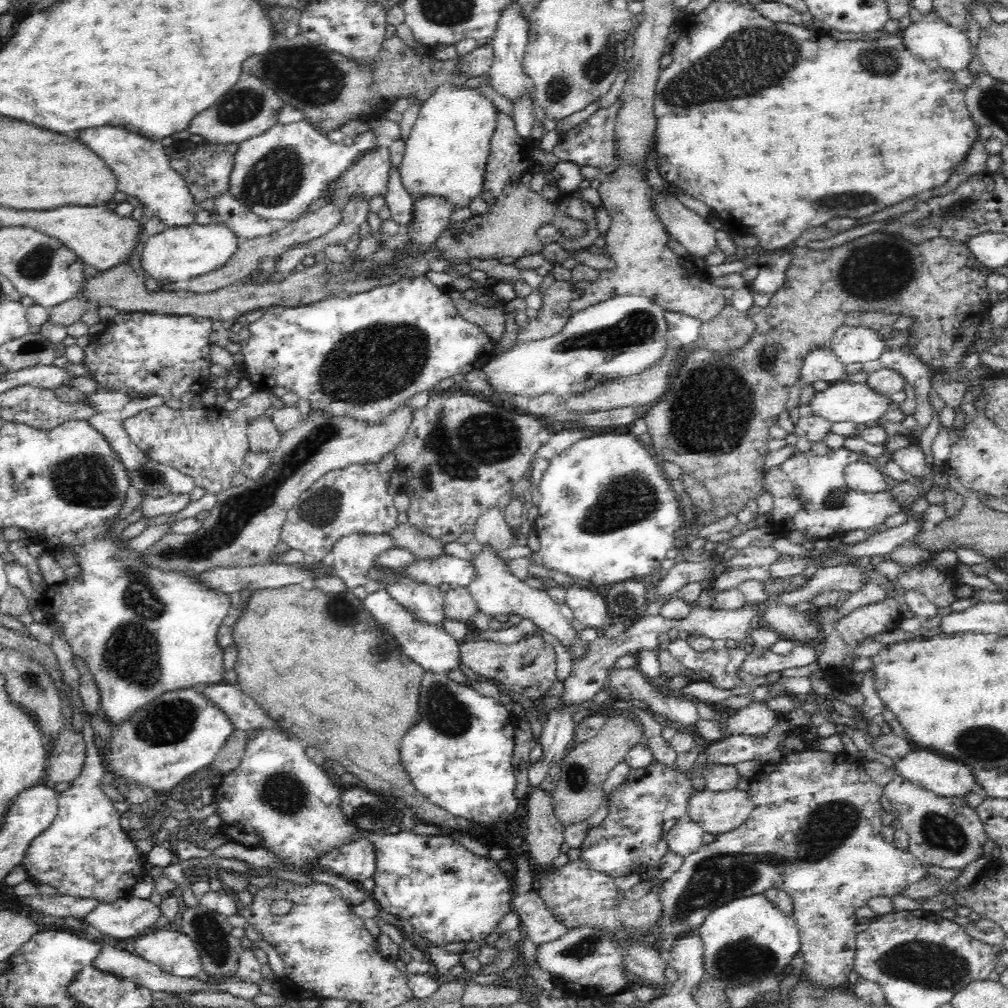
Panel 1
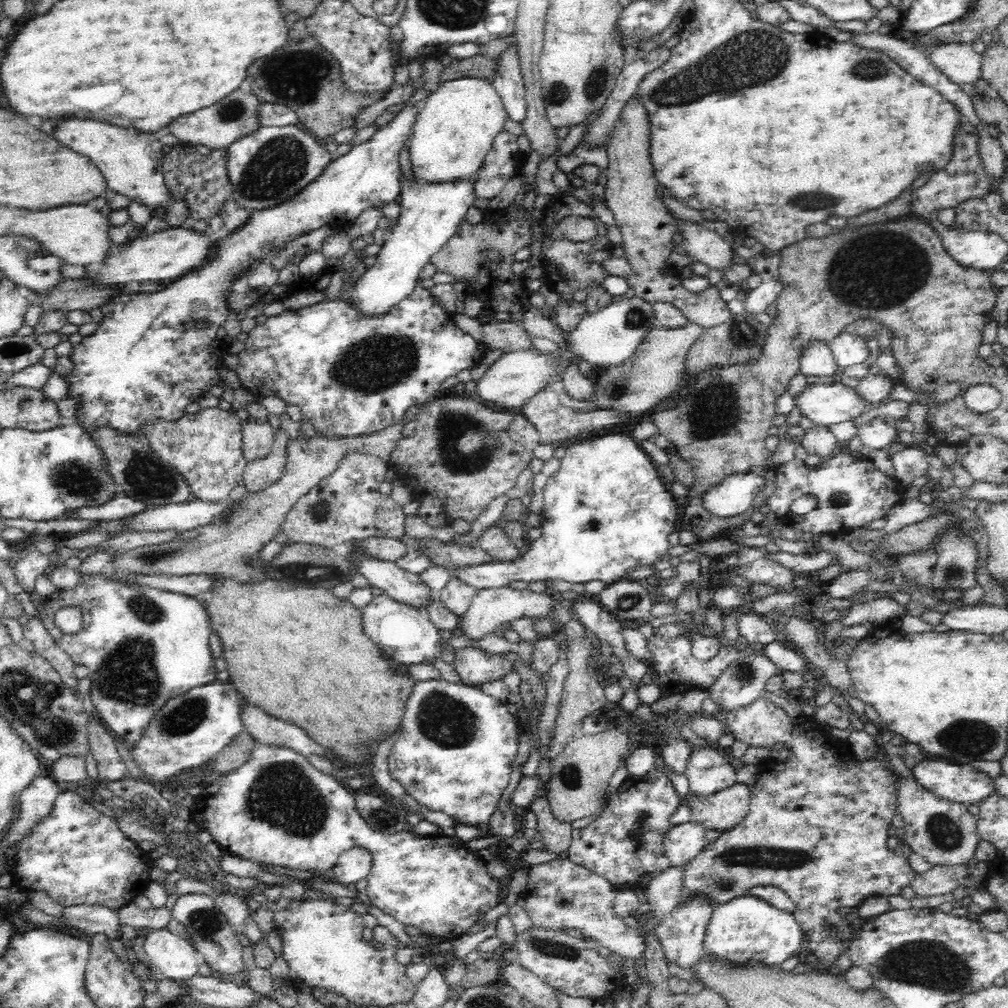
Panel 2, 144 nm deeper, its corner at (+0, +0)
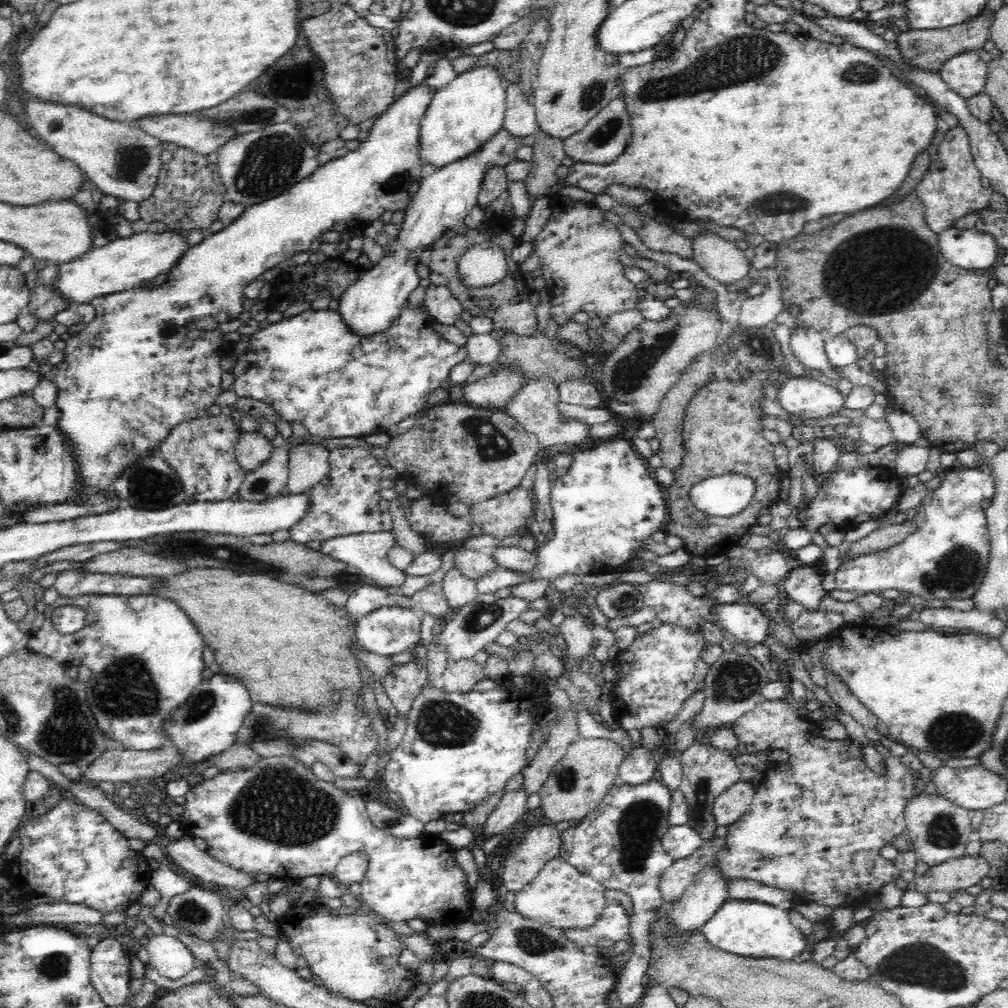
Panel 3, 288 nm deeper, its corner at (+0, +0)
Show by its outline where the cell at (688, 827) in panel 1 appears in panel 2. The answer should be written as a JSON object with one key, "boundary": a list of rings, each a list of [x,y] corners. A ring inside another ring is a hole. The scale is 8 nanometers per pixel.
{"boundary":[[[692,820],[674,826],[662,842],[666,856],[670,858],[670,868],[682,868],[692,862],[702,852],[702,848],[710,844],[706,840],[706,832],[708,828],[704,828],[702,824],[694,824]]]}

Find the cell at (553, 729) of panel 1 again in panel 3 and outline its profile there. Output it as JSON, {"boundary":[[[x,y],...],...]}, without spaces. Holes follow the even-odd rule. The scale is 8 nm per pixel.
{"boundary":[[[526,786],[520,788],[510,788],[504,798],[500,800],[500,804],[496,806],[496,810],[490,814],[486,826],[486,832],[480,836],[482,840],[494,838],[498,834],[504,834],[506,830],[514,828],[514,824],[528,812],[526,810],[526,800],[528,800],[530,792]]]}

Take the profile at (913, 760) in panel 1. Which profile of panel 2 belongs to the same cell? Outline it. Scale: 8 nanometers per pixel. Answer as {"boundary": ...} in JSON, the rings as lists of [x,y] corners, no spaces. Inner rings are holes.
{"boundary":[[[922,756],[922,760],[914,762],[910,766],[912,774],[910,778],[916,780],[916,784],[920,784],[922,788],[930,790],[934,796],[942,798],[942,800],[950,800],[950,802],[964,802],[964,804],[976,804],[982,798],[994,794],[994,782],[988,774],[978,772],[972,766],[962,766],[962,764],[954,764],[942,758],[934,758],[934,756]]]}

